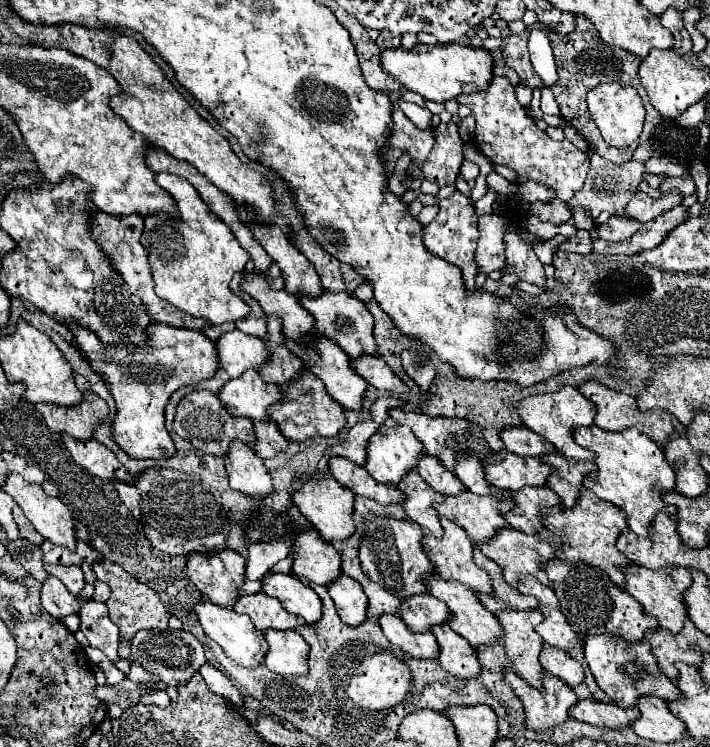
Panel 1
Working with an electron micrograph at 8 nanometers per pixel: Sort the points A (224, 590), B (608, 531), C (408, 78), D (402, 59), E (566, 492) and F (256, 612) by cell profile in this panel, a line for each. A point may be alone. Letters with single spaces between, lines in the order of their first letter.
A
B
C D
E
F

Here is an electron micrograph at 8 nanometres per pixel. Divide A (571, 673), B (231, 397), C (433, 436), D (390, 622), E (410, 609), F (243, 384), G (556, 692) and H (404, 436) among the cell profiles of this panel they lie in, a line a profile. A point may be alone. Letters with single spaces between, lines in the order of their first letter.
A
B F
C
D
E
G
H

